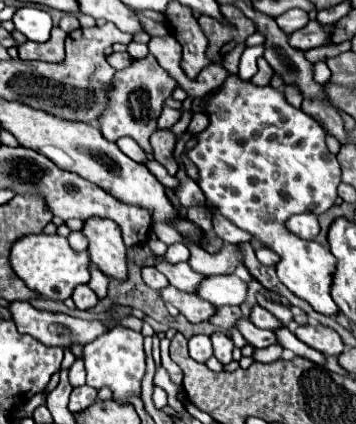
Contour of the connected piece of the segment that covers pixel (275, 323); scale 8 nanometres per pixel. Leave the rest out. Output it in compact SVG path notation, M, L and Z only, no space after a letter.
M253 306L253 310L251 310L251 322L257 326L257 328L265 328L265 330L277 330L277 328L283 328L283 324L271 314L271 312L267 312L265 308L261 308L261 306Z

